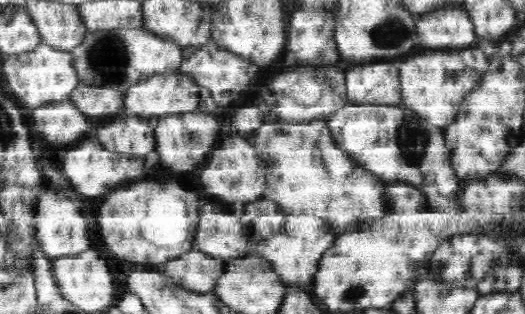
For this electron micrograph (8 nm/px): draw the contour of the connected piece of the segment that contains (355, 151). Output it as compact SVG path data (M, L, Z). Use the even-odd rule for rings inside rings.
M348 102L326 119L336 145L347 151L360 167L367 168L387 184L408 181L418 189L423 189L431 210L446 214L464 212L459 195L462 179L457 177L449 163L443 129L428 123L411 109L392 104Z

